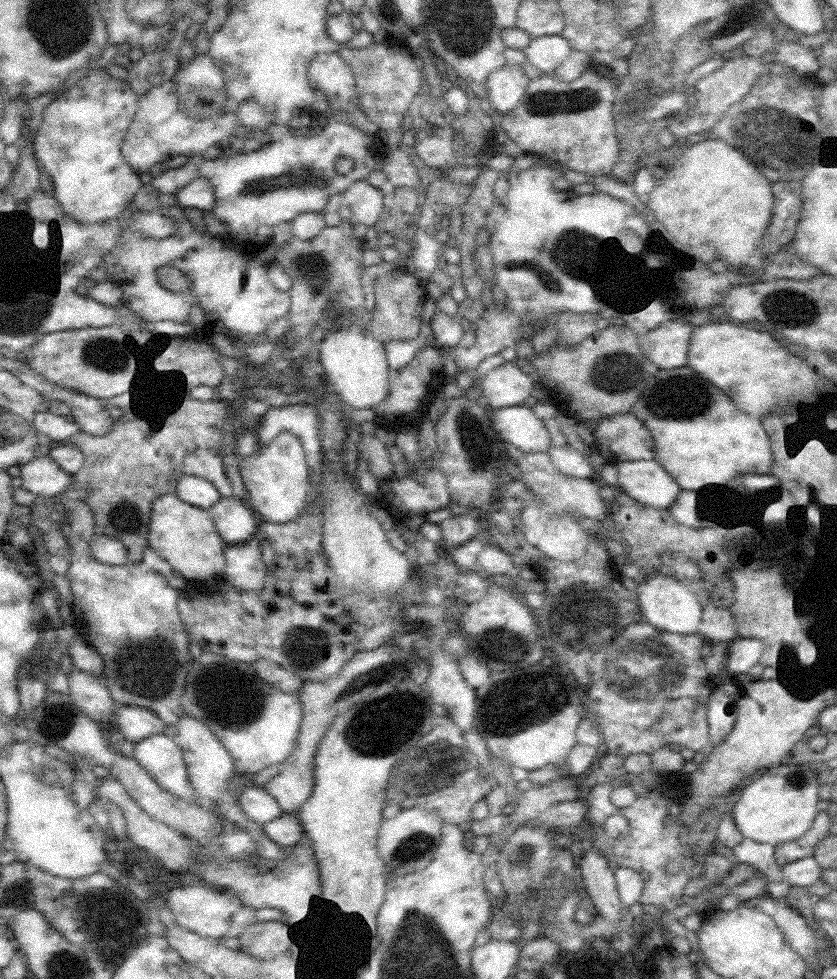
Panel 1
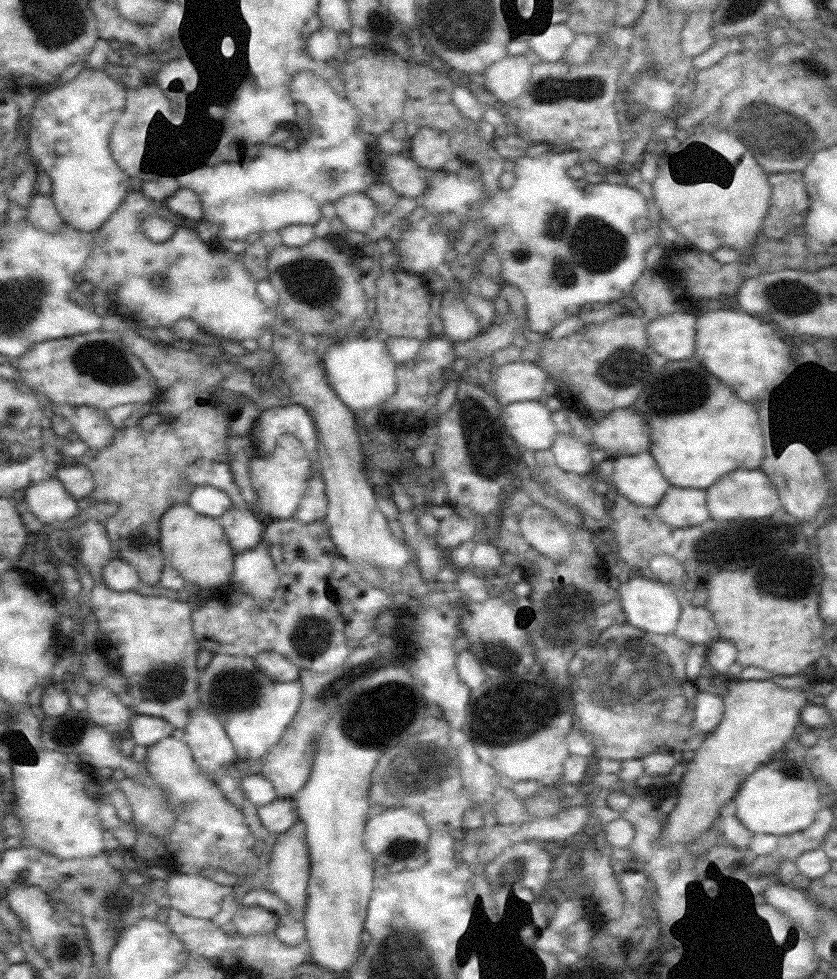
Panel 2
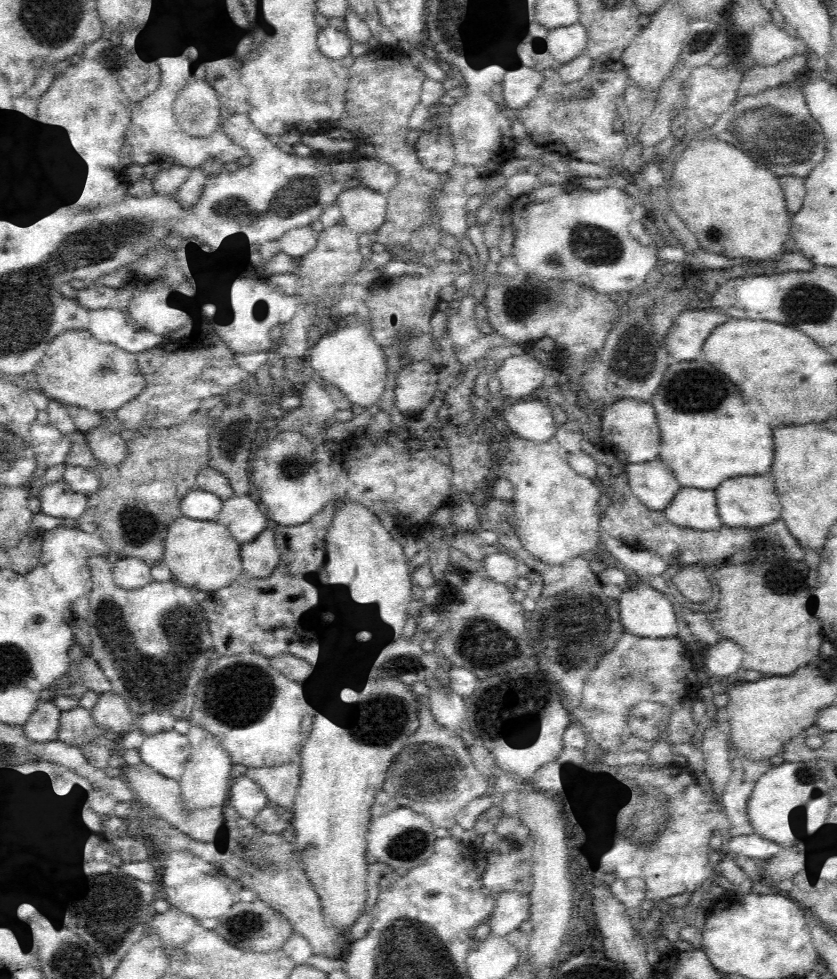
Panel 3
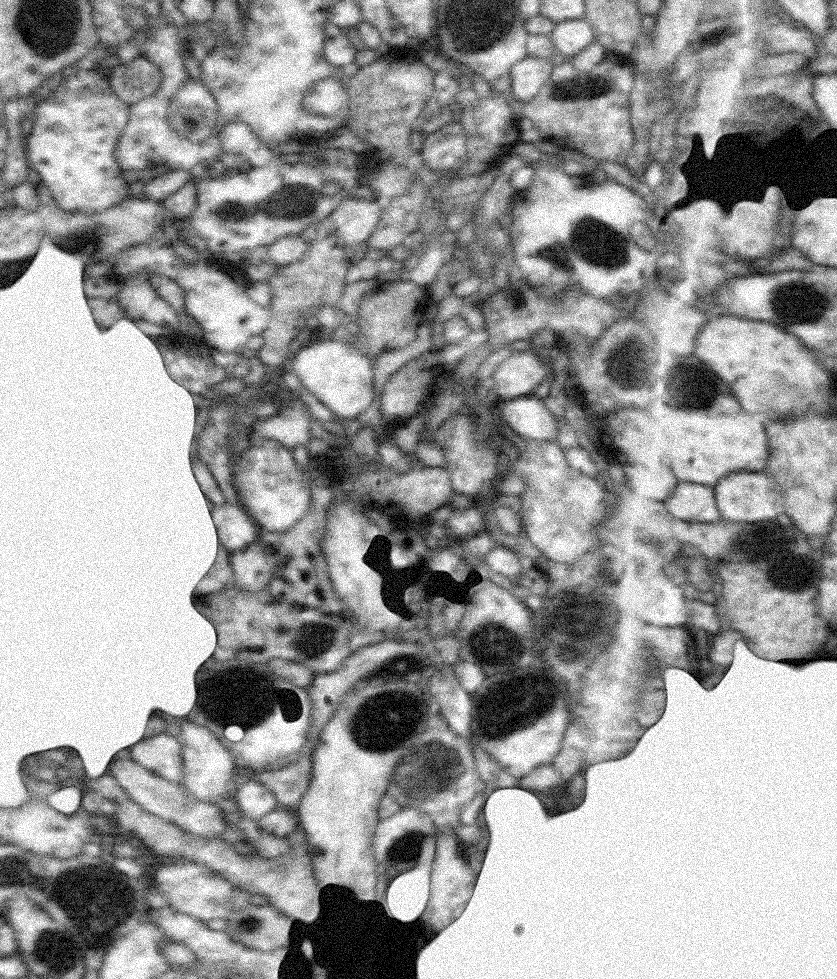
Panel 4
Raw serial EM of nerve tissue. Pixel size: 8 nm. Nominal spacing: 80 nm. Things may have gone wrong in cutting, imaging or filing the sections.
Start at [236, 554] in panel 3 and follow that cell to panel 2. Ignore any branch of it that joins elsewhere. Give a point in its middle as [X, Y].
[195, 545]

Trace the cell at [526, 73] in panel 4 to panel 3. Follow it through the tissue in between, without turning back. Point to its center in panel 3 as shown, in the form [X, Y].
[520, 84]

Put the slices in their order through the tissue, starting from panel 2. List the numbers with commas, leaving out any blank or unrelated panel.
2, 1, 4, 3

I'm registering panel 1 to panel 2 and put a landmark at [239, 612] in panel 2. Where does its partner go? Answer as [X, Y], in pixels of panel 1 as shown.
[226, 609]

